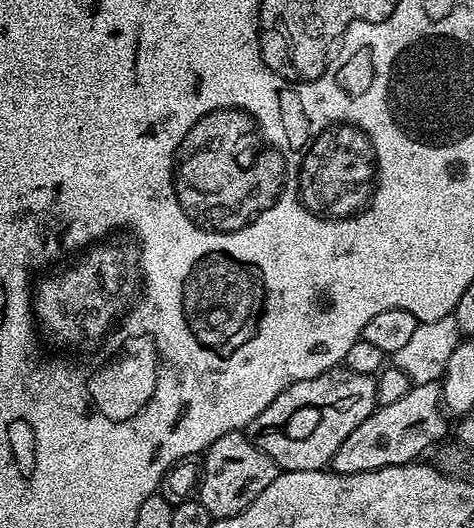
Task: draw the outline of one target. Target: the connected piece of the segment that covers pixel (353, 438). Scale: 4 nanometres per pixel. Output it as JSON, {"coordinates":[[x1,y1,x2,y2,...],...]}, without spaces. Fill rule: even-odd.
{"coordinates":[[438,382,411,385,408,396,396,400,396,404,378,406,368,416,368,420,360,424,360,428,352,428,352,432,348,432,344,444,336,448,336,456,332,456,329,469,335,474,372,472,376,468,403,466,421,459,422,453,433,442,445,436,445,417,442,387]]}

